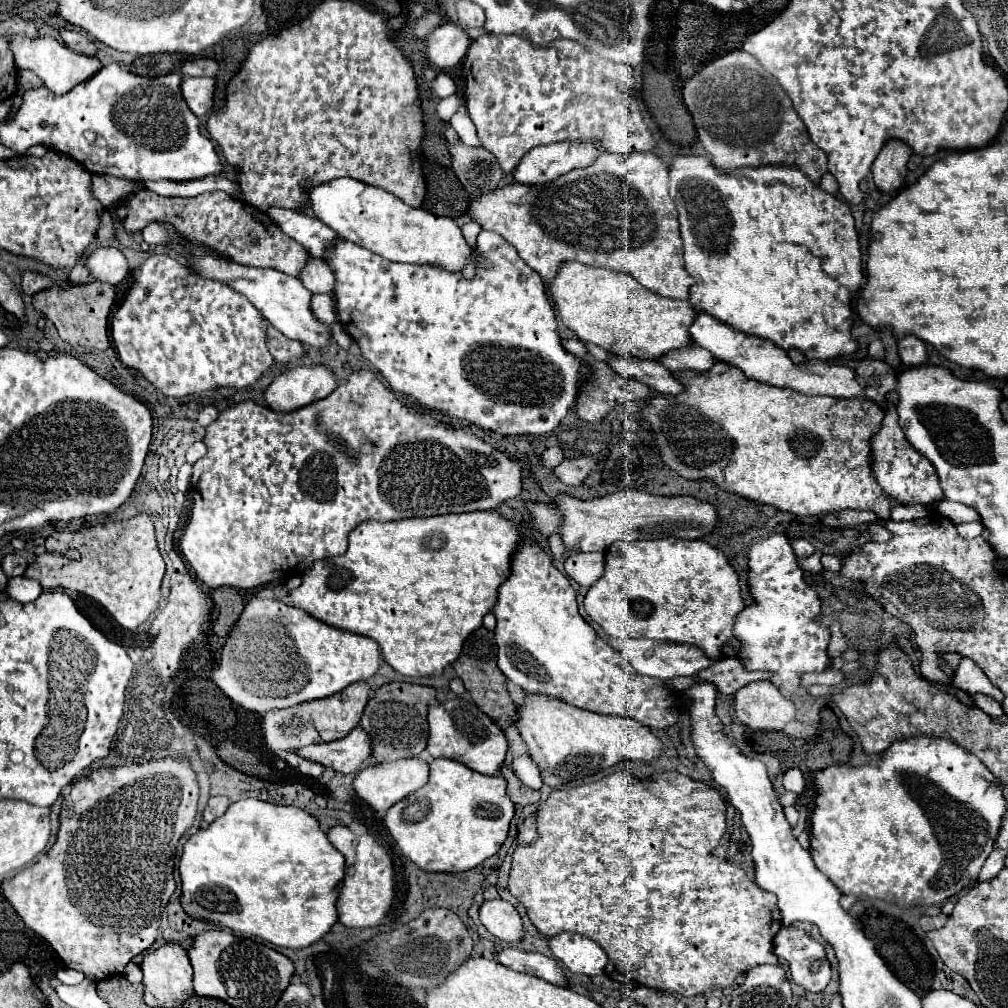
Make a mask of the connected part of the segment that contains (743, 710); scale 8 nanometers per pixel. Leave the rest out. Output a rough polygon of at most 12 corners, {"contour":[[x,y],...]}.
{"contour":[[768,680],[734,696],[736,718],[772,730],[794,716],[794,702]]}

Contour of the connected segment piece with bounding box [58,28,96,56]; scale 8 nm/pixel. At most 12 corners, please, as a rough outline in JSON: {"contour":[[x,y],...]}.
{"contour":[[62,28],[58,36],[70,50],[96,54],[94,42],[80,32]]}

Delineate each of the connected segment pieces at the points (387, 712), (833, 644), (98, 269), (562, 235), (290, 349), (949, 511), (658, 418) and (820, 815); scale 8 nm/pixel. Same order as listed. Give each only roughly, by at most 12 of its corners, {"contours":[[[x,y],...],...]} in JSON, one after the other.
{"contours":[[[390,682],[364,708],[372,762],[420,756],[430,686]],[[832,624],[828,656],[836,658],[846,650],[840,624]],[[98,248],[86,266],[96,280],[120,284],[128,262],[116,248]],[[606,152],[470,200],[544,282],[558,264],[688,300],[668,166]],[[272,324],[268,350],[278,362],[294,362],[304,354],[304,344],[288,340]],[[942,502],[938,512],[954,524],[982,522],[974,508],[958,502]],[[716,362],[642,416],[682,478],[812,520],[900,506],[882,408]],[[950,738],[814,776],[842,894],[940,904],[978,880],[1000,780]]]}

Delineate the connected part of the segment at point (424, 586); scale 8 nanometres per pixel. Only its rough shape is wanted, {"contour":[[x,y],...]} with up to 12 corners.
{"contour":[[498,510],[354,528],[290,590],[442,674],[510,578]]}

